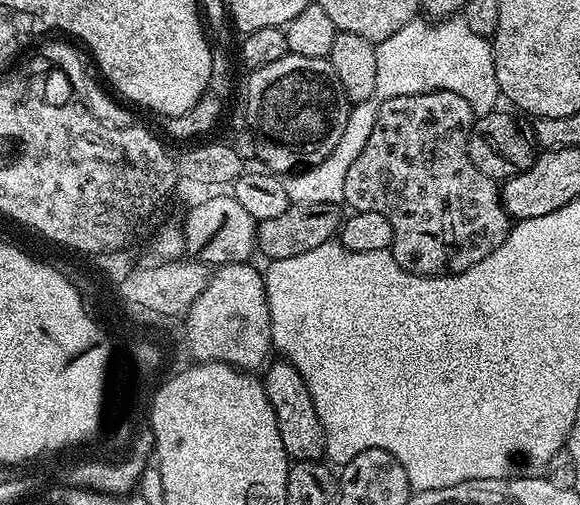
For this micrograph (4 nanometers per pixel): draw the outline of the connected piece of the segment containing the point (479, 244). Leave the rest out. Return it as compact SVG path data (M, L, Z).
M439 90L438 92L396 96L390 100L380 101L376 107L377 112L375 108L375 115L371 120L371 138L367 138L367 146L363 146L363 154L359 154L359 158L355 158L355 163L351 165L351 170L347 170L344 203L350 204L350 209L353 212L378 212L383 214L387 218L387 222L391 222L391 230L393 231L391 251L395 262L399 262L399 266L403 270L413 272L417 276L454 276L471 266L475 266L475 262L483 262L483 258L487 258L487 254L491 254L491 250L498 248L507 238L511 227L511 218L501 204L501 189L498 181L492 180L487 174L483 174L474 166L469 157L468 132L473 128L475 119L471 106L467 106L467 102L463 102L463 98L459 98L459 94Z

